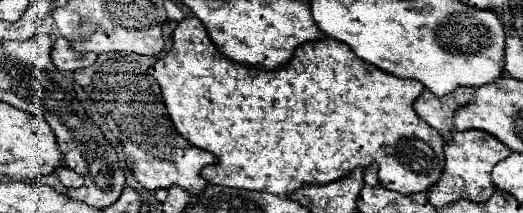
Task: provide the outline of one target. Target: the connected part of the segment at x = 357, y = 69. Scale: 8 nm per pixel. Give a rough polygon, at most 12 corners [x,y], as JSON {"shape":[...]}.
{"shape":[[187,16],[149,68],[209,184],[287,196],[377,162],[425,192],[421,82],[333,38],[261,70]]}

